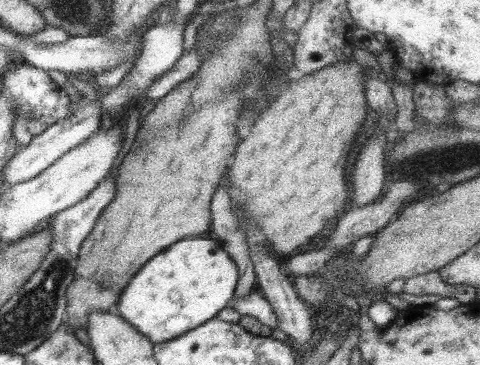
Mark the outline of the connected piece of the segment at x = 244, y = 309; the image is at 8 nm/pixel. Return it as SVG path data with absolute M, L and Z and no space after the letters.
M253 288L249 294L232 299L232 308L241 316L250 316L265 325L268 330L276 328L276 315L264 295Z

